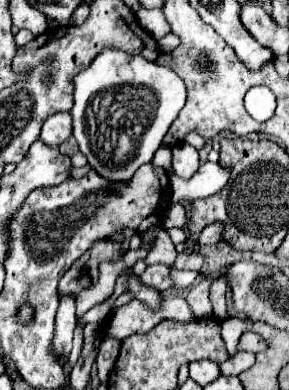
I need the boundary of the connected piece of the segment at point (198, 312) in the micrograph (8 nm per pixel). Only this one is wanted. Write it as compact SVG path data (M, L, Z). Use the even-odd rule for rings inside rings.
M204 279L198 285L194 285L192 291L188 293L186 301L188 301L194 317L208 317L212 313L210 299L208 299L208 289L210 289L210 279Z

